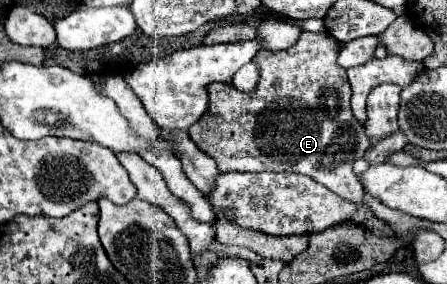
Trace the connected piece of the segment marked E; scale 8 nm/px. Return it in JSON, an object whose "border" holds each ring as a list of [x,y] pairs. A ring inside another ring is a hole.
{"border":[[[302,31],[298,41],[284,51],[262,49],[252,59],[260,69],[260,81],[254,91],[246,93],[228,83],[210,83],[208,89],[208,111],[196,121],[188,135],[190,139],[212,159],[216,159],[220,171],[290,171],[308,175],[314,181],[326,185],[338,197],[348,199],[356,205],[352,223],[368,225],[374,211],[364,203],[364,189],[352,171],[356,159],[364,157],[370,147],[370,139],[364,127],[350,111],[350,83],[346,69],[338,65],[340,43],[328,33]]]}

